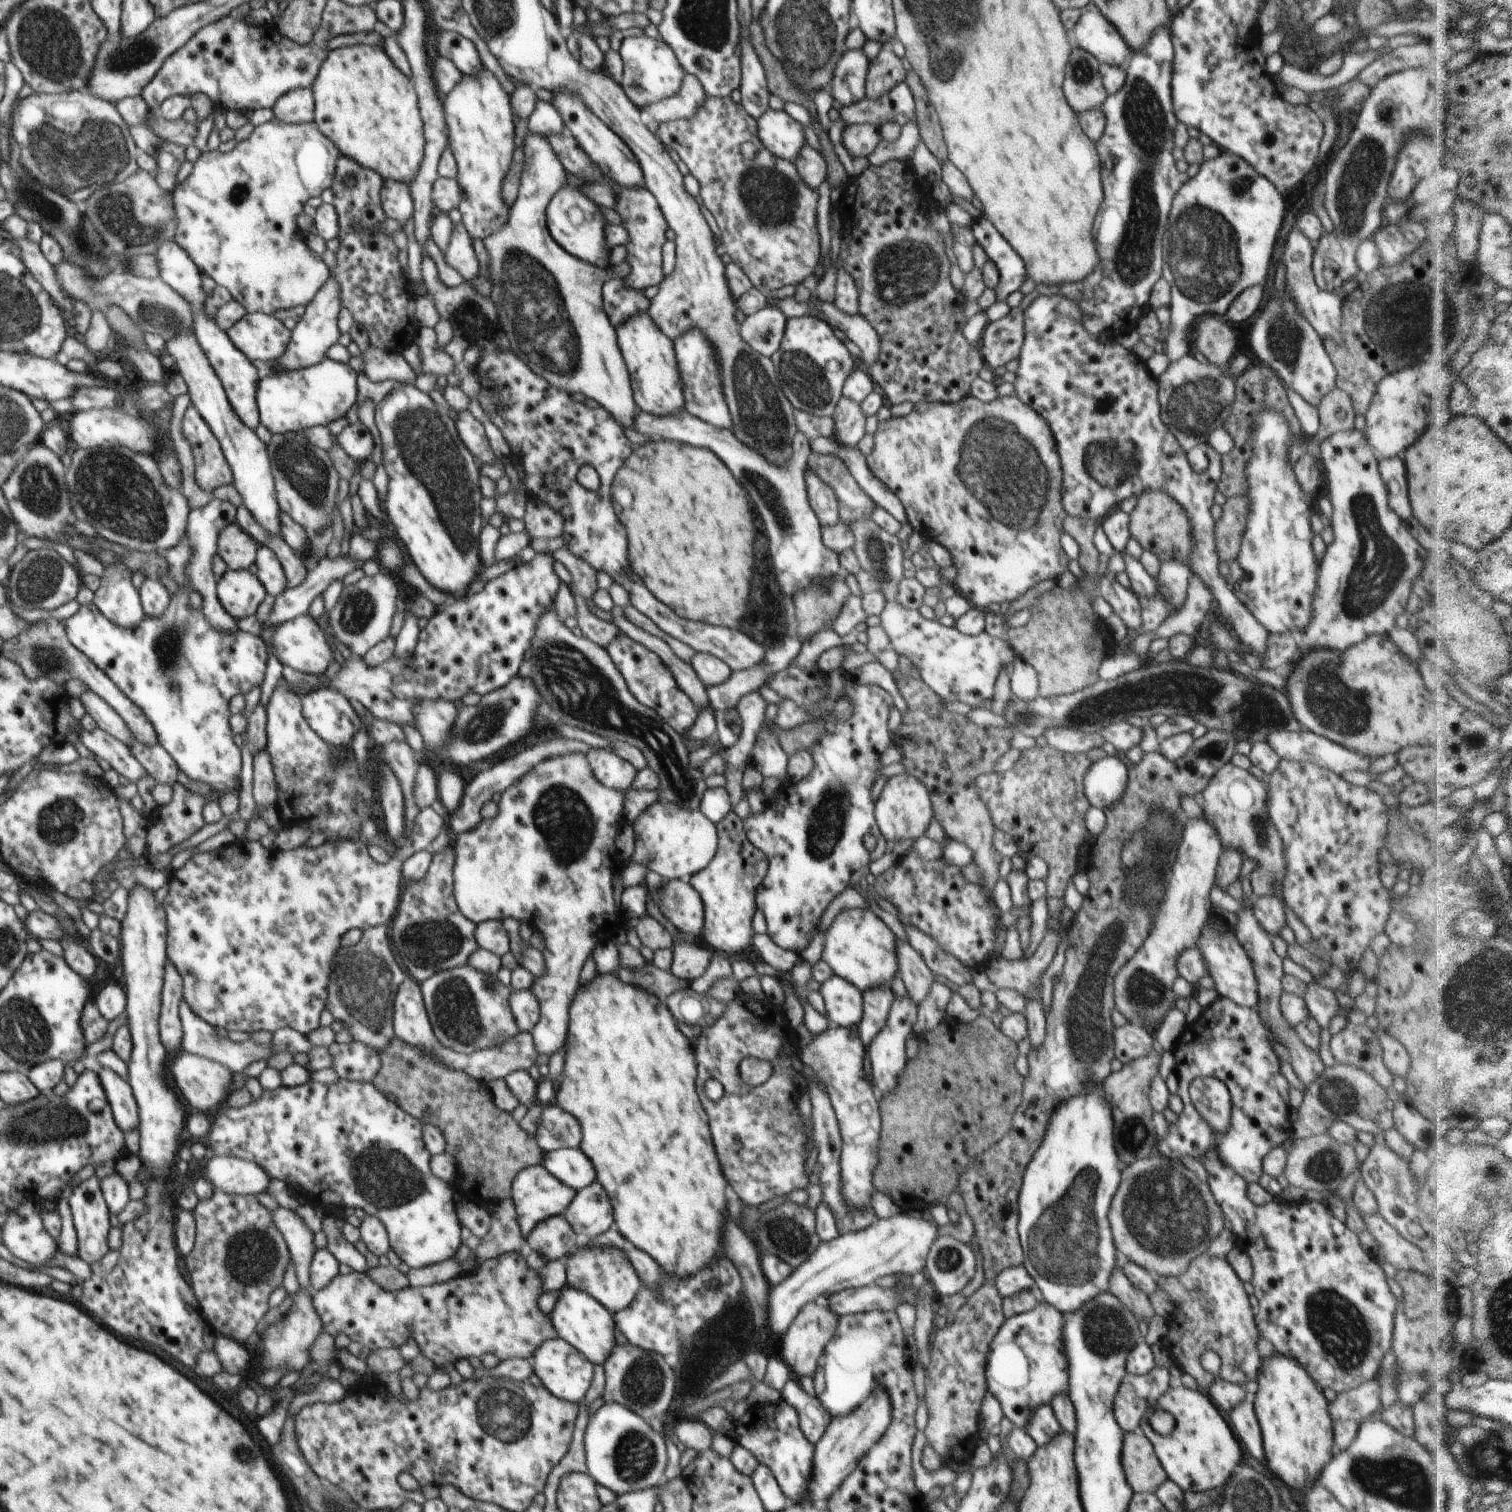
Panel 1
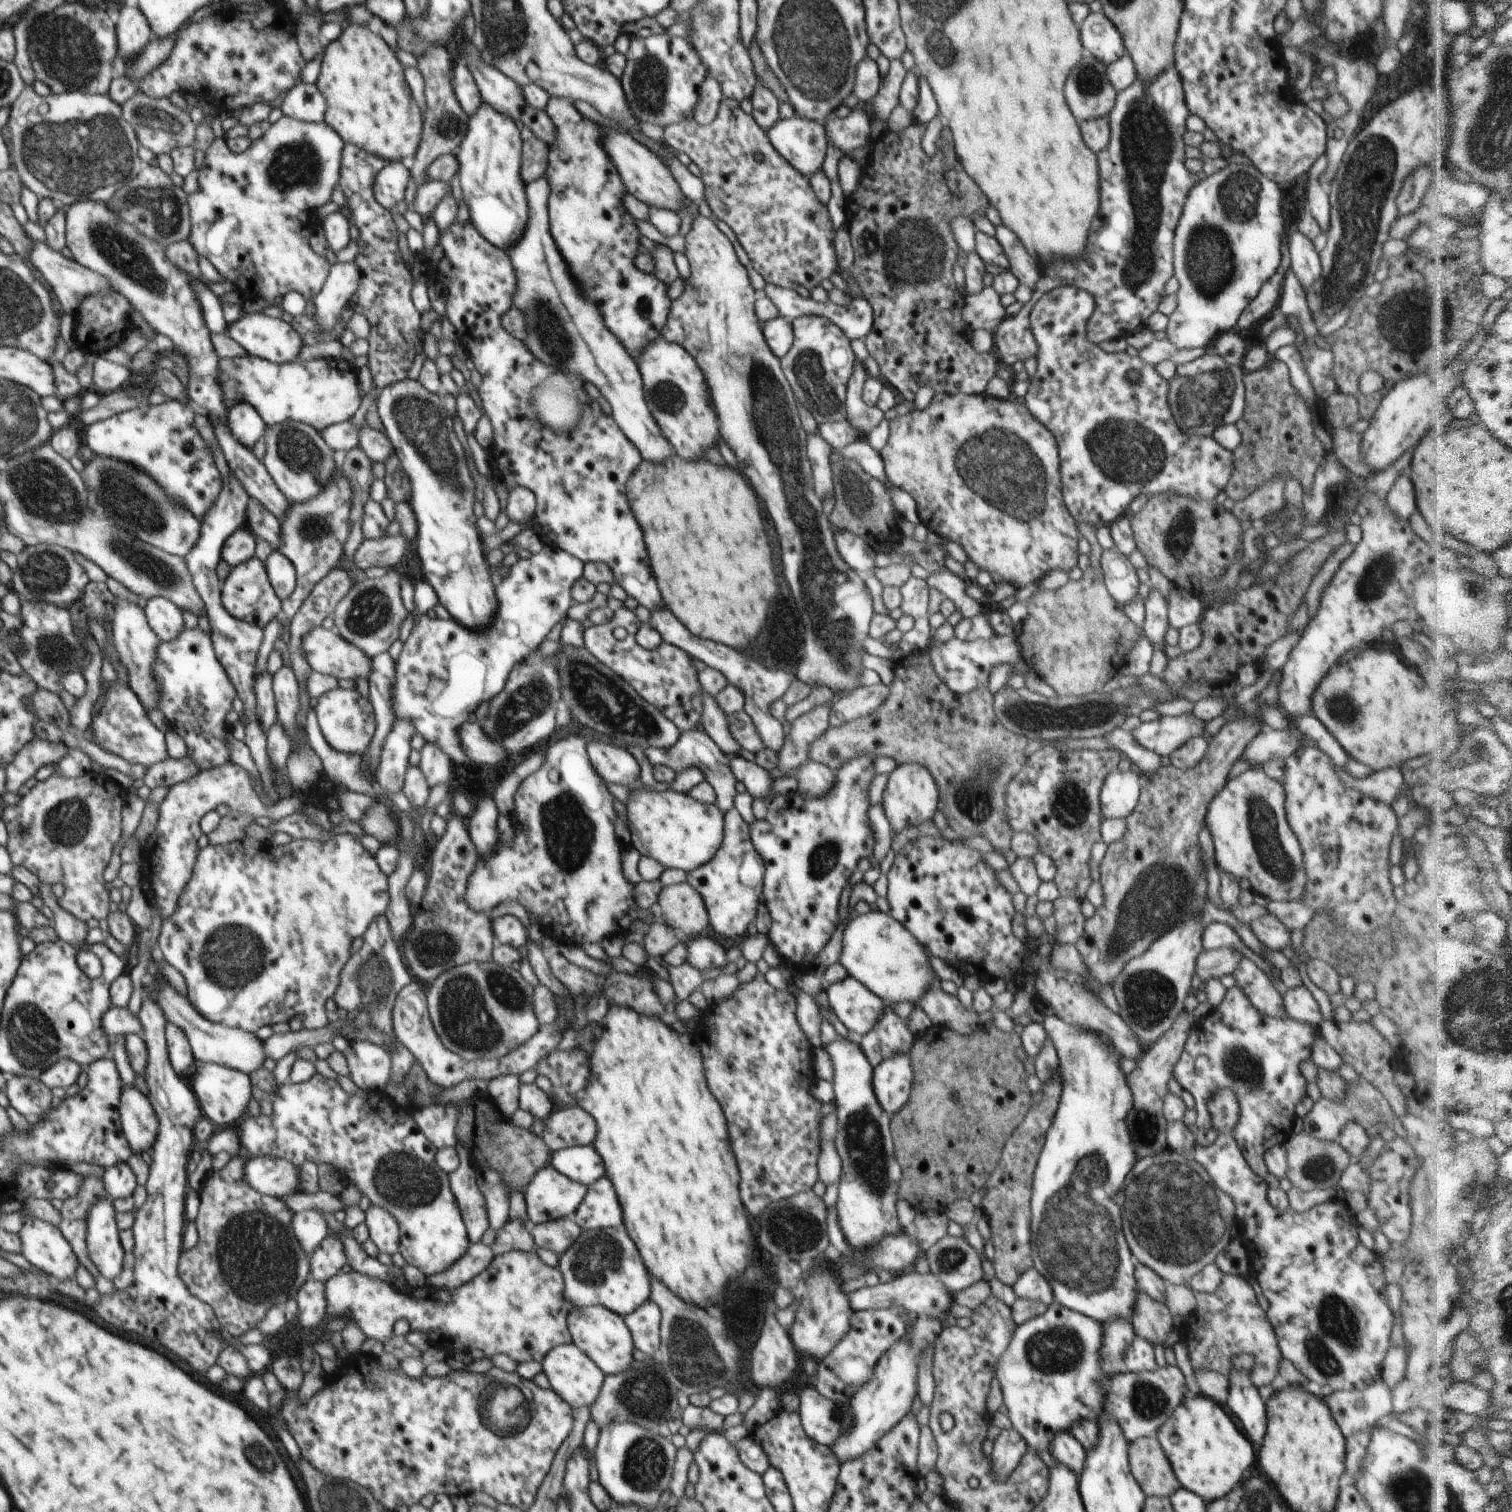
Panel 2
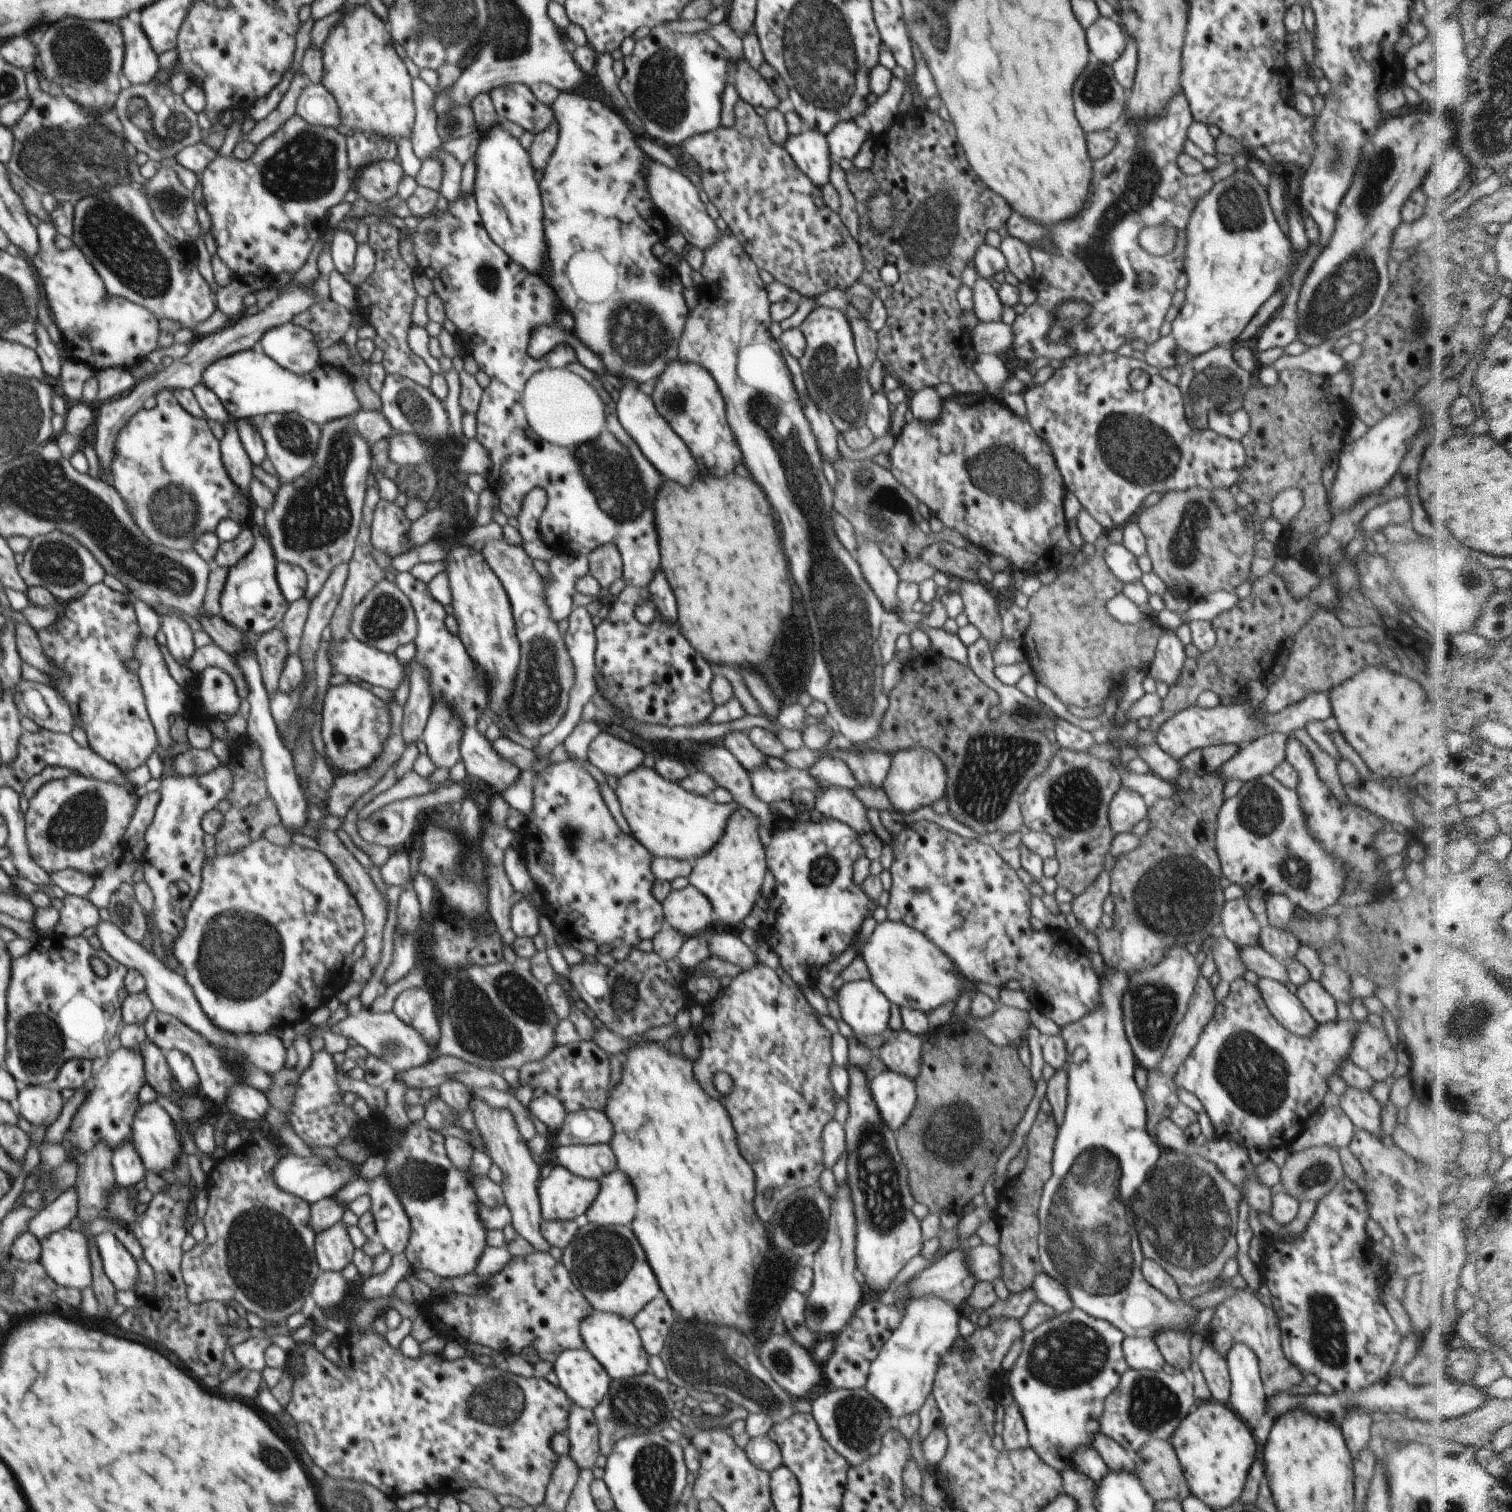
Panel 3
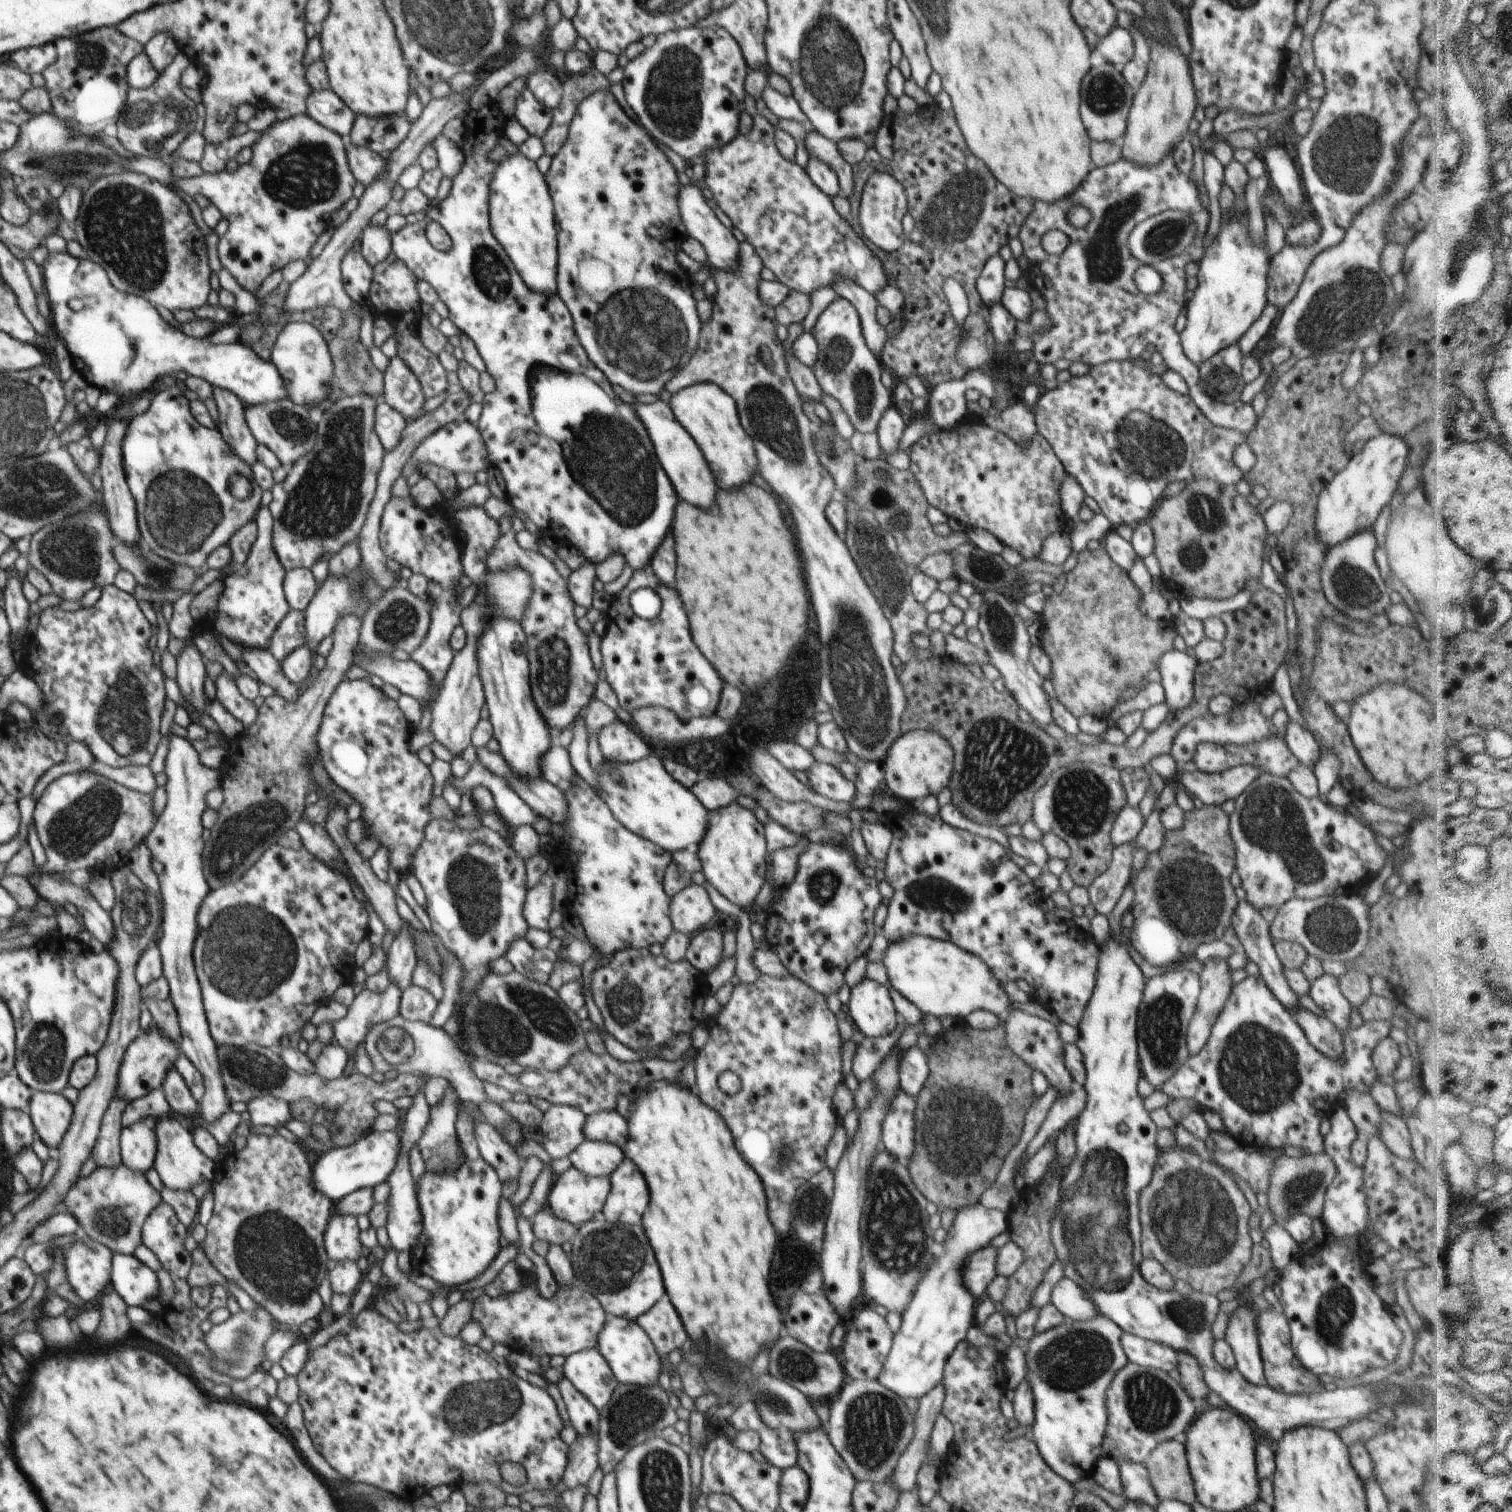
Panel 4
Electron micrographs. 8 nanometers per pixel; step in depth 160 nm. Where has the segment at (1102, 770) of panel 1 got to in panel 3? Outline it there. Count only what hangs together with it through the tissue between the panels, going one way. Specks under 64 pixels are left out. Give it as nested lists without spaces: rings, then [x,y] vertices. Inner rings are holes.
[[[1122,786],[1109,804],[1107,813],[1111,829],[1116,835],[1130,833],[1135,825],[1147,817],[1148,811],[1142,796]]]

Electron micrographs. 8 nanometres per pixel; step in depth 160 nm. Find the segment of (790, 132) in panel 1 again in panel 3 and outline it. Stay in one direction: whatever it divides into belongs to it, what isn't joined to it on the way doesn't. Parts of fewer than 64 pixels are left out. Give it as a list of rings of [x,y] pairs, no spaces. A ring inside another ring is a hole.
[[[816,129],[803,130],[800,134],[790,135],[784,148],[794,159],[797,167],[817,186],[822,188],[829,183],[829,172],[831,171],[831,152],[827,143],[827,136],[819,133]]]

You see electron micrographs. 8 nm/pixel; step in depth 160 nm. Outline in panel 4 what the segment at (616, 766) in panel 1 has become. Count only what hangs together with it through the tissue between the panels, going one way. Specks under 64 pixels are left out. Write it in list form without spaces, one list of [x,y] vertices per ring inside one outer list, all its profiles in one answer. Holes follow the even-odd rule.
[[[614,720],[599,732],[598,745],[604,761],[626,764],[650,755],[650,748],[630,724]]]

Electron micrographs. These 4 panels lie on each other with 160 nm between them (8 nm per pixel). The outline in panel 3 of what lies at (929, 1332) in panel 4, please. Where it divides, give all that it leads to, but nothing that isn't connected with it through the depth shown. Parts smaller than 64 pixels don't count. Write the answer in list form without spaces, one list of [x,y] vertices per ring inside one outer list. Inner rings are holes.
[[[924,1295],[922,1299],[906,1302],[902,1320],[871,1362],[865,1384],[869,1394],[885,1406],[893,1428],[900,1416],[918,1411],[932,1394],[941,1355],[946,1354],[960,1336],[960,1317],[958,1307],[936,1295]]]

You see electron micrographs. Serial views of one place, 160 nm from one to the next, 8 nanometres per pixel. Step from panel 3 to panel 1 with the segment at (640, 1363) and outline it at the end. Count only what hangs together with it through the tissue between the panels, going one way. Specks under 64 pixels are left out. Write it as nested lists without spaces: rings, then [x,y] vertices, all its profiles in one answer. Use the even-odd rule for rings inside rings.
[[[565,1285],[557,1292],[556,1300],[558,1302],[554,1304],[554,1308],[550,1312],[550,1322],[552,1322],[552,1328],[556,1330],[557,1337],[566,1340],[590,1363],[603,1366],[616,1344],[615,1322],[611,1313],[600,1302],[594,1300],[588,1292],[576,1288],[576,1286]]]

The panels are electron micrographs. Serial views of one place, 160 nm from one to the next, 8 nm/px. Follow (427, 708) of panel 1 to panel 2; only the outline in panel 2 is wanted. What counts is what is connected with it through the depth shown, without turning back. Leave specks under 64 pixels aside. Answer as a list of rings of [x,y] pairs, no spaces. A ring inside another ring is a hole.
[[[475,720],[464,723],[459,729],[461,745],[469,759],[478,764],[496,766],[508,758],[508,751],[498,741],[487,737],[483,728]]]

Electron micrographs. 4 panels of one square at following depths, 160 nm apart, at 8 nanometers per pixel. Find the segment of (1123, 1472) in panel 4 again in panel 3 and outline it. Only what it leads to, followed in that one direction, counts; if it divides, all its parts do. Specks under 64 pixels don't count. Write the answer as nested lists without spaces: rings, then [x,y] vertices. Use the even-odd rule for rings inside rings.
[[[1098,1432],[1094,1442],[1091,1444],[1091,1448],[1096,1449],[1101,1454],[1101,1457],[1104,1459],[1104,1462],[1107,1464],[1107,1468],[1110,1471],[1126,1471],[1136,1475],[1134,1456],[1125,1448],[1122,1448],[1115,1440]]]

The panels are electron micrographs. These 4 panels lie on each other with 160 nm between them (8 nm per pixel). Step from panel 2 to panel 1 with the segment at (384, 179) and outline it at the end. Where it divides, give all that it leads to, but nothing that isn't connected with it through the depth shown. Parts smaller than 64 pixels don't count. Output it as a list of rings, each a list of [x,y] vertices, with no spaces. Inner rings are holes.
[[[385,180],[382,190],[380,190],[380,201],[387,218],[396,220],[402,226],[413,217],[414,202],[409,192],[409,186],[402,182]]]

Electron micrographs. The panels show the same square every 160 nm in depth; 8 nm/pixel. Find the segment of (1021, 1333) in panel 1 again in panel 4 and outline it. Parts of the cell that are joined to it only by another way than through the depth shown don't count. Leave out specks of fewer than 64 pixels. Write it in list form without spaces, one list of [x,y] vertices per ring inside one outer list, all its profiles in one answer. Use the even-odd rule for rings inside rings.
[[[1102,1315],[1090,1320],[1071,1320],[1067,1317],[1060,1326],[1034,1334],[1026,1351],[1026,1377],[1034,1401],[1034,1421],[1029,1436],[1043,1460],[1063,1480],[1074,1484],[1094,1475],[1094,1466],[1102,1456],[1104,1430],[1107,1424],[1106,1392],[1128,1360],[1122,1349],[1122,1330]]]

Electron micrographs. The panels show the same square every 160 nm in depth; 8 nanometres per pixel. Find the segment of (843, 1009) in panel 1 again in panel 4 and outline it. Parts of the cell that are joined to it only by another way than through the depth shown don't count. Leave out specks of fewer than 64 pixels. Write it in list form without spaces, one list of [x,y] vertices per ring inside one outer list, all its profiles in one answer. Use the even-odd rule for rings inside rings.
[[[864,979],[850,988],[848,1019],[864,1037],[891,1035],[896,1029],[896,1010],[889,987]]]

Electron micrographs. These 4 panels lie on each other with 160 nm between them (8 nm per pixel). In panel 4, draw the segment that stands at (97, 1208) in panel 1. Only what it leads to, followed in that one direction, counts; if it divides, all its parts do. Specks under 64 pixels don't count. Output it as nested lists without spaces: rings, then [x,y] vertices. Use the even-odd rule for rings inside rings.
[[[112,1251],[110,1282],[127,1307],[138,1306],[149,1299],[159,1298],[160,1284],[156,1274],[135,1256]]]

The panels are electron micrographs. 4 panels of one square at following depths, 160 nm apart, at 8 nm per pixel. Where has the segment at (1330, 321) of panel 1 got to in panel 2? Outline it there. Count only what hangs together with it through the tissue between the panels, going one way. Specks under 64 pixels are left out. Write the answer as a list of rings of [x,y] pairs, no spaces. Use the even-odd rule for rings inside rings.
[[[1299,230],[1289,236],[1290,271],[1297,274],[1303,289],[1321,278],[1321,260],[1312,241]]]

